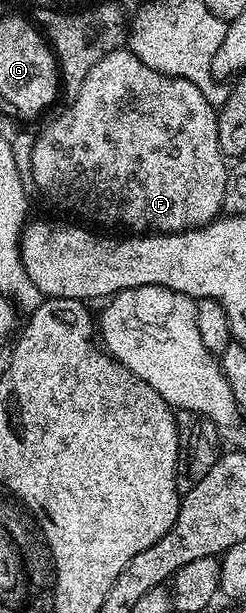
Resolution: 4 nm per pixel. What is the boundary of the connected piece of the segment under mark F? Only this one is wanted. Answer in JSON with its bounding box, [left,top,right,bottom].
[29,48,230,234]

